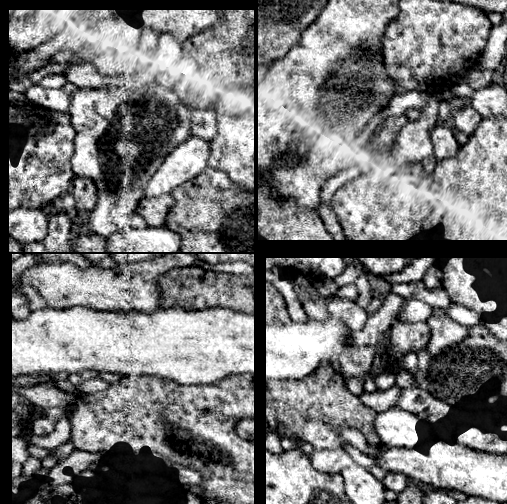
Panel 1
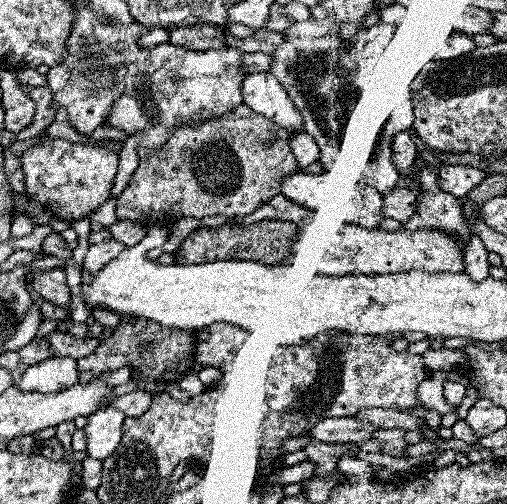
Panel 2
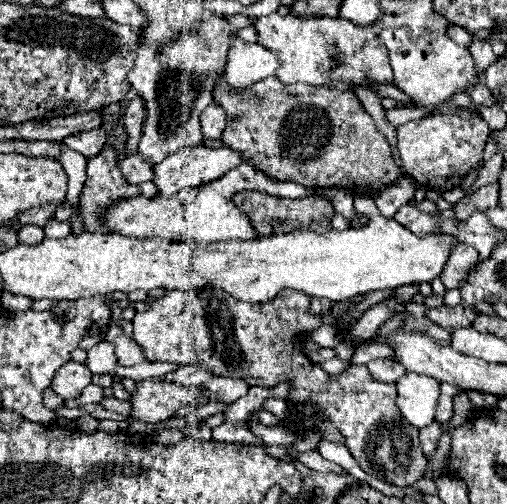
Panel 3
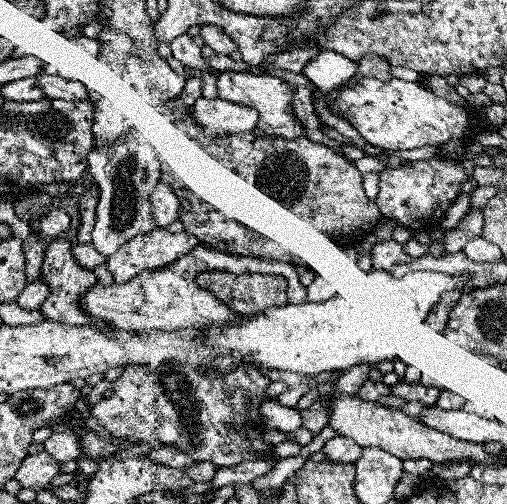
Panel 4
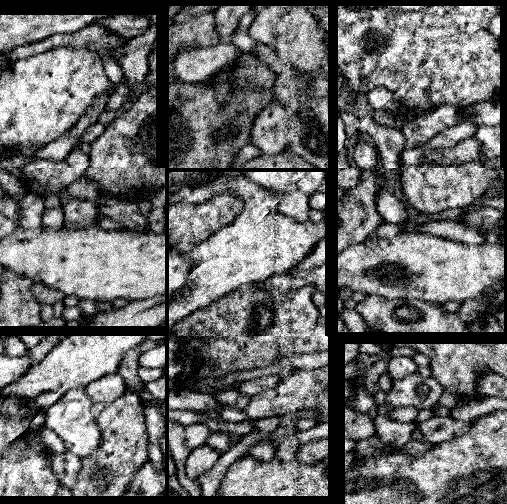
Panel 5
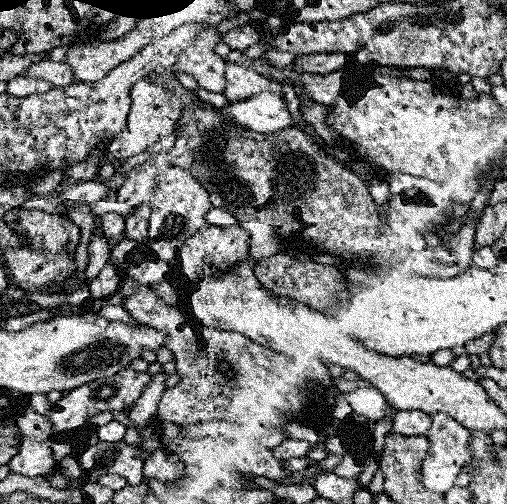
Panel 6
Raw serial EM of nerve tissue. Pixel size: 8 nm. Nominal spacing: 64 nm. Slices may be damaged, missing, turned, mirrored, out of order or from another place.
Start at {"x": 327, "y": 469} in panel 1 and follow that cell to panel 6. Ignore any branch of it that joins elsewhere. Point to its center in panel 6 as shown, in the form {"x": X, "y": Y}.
{"x": 407, "y": 424}

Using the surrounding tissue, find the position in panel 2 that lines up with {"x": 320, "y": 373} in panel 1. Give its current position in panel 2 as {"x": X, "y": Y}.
{"x": 140, "y": 319}

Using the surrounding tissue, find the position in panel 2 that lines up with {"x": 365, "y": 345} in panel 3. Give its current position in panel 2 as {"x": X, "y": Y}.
{"x": 155, "y": 375}

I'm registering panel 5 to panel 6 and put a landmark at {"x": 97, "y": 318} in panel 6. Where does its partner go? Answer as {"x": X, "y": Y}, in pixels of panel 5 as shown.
{"x": 395, "y": 238}

